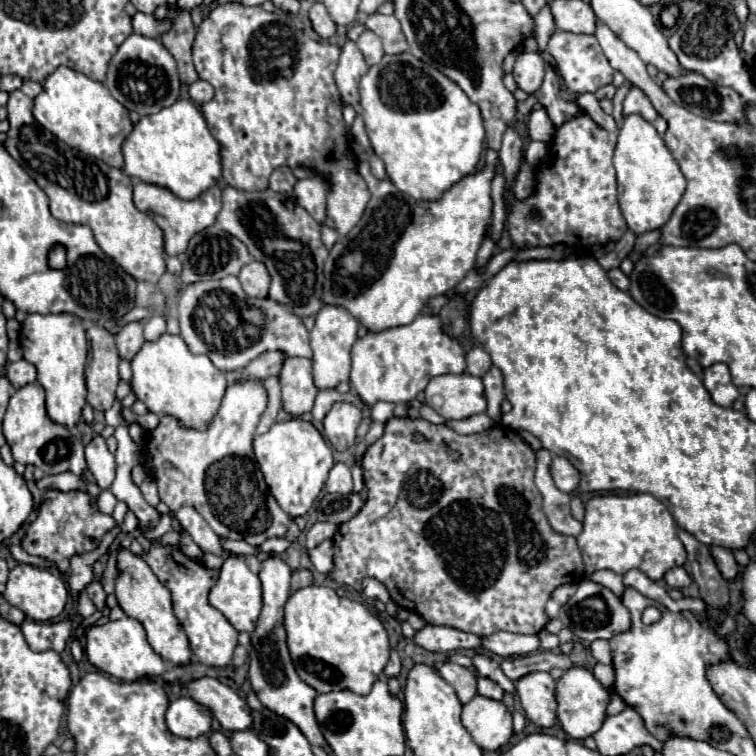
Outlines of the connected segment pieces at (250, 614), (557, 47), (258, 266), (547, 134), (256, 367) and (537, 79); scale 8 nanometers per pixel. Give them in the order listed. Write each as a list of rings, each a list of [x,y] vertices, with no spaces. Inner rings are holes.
[[[238,556],[226,558],[220,568],[220,578],[218,578],[216,586],[210,590],[210,604],[214,608],[218,608],[238,632],[242,632],[242,630],[254,632],[254,628],[258,624],[258,616],[262,612],[262,584],[260,584],[258,574],[250,572],[248,564],[242,558],[238,558]]]
[[[556,30],[546,46],[546,52],[554,58],[558,72],[562,74],[568,90],[572,92],[596,92],[600,86],[606,86],[612,82],[612,66],[608,66],[608,60],[604,58],[604,52],[600,50],[600,44],[590,34],[572,34],[564,30]]]
[[[250,262],[238,274],[242,290],[252,298],[266,298],[270,286],[270,274],[262,262]]]
[[[536,106],[530,114],[528,136],[530,136],[530,140],[542,140],[542,142],[550,142],[554,136],[554,126],[542,106]]]
[[[276,350],[276,352],[264,352],[260,354],[260,358],[252,360],[244,370],[242,370],[242,376],[244,378],[254,378],[254,380],[266,380],[270,376],[280,376],[280,370],[282,370],[282,364],[286,360],[286,354]]]
[[[522,52],[514,64],[514,80],[526,94],[534,94],[544,80],[546,62],[538,52]]]

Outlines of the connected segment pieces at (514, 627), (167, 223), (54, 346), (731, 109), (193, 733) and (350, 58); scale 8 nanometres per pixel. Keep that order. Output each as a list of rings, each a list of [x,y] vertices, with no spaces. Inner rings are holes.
[[[392,418],[392,420],[388,420],[386,422],[386,432],[384,432],[384,436],[380,438],[380,440],[376,440],[372,446],[368,446],[368,450],[366,450],[366,454],[364,454],[364,458],[362,458],[362,470],[364,470],[364,484],[366,484],[366,488],[368,488],[368,500],[364,502],[364,505],[348,522],[341,524],[338,527],[338,530],[334,536],[334,548],[336,548],[336,568],[334,568],[334,580],[336,582],[340,582],[340,584],[346,584],[346,586],[350,586],[350,588],[354,588],[354,590],[358,590],[358,586],[360,586],[360,580],[364,578],[364,576],[372,576],[372,578],[376,578],[376,580],[380,580],[386,588],[388,588],[388,592],[390,592],[390,596],[392,596],[392,600],[398,604],[398,606],[402,606],[402,608],[406,608],[406,610],[410,610],[410,612],[418,612],[428,624],[434,624],[434,626],[452,626],[452,628],[458,628],[458,630],[464,630],[464,632],[470,632],[470,634],[476,634],[476,636],[488,636],[488,634],[494,634],[494,632],[498,632],[498,630],[506,630],[506,632],[520,632],[520,634],[538,634],[540,630],[544,630],[546,628],[546,624],[550,622],[550,618],[548,618],[548,614],[546,614],[546,602],[548,602],[548,598],[550,598],[550,594],[558,588],[558,586],[562,586],[562,584],[578,584],[582,578],[584,578],[584,564],[582,564],[582,556],[580,556],[580,548],[578,548],[578,542],[576,542],[576,538],[572,538],[572,536],[564,536],[564,534],[558,534],[558,532],[554,532],[552,530],[552,526],[548,524],[548,520],[546,520],[546,514],[542,512],[542,494],[540,494],[540,490],[536,488],[536,484],[534,484],[534,474],[536,474],[536,460],[538,460],[538,456],[536,456],[536,452],[520,438],[520,434],[516,432],[516,430],[512,430],[512,428],[508,428],[508,426],[504,426],[504,424],[494,424],[490,430],[484,430],[484,432],[480,432],[480,434],[468,434],[468,436],[460,436],[460,434],[456,434],[452,428],[448,428],[448,426],[444,426],[444,424],[440,424],[440,426],[436,426],[436,424],[430,424],[430,422],[426,422],[426,420],[422,420],[422,418]],[[412,432],[420,432],[420,434],[424,434],[426,436],[426,440],[421,442],[414,442],[412,440]],[[444,444],[454,444],[454,452],[458,454],[458,458],[454,458],[446,448],[444,448]],[[408,470],[414,470],[414,486],[404,486],[402,488],[402,492],[400,492],[400,486],[402,486],[402,482],[404,482],[404,474],[408,474]],[[396,492],[400,492],[400,502],[396,502],[396,506],[394,506],[394,496],[396,496]]]
[[[138,182],[134,186],[134,204],[140,212],[148,214],[164,230],[164,250],[166,250],[168,256],[182,254],[188,248],[188,242],[194,234],[202,232],[204,228],[208,228],[216,222],[216,216],[222,208],[218,186],[208,188],[204,194],[200,194],[194,200],[182,200],[176,194],[172,194],[168,188],[148,184],[148,182]]]
[[[28,314],[22,322],[20,344],[24,360],[32,362],[38,370],[38,382],[46,390],[46,410],[54,422],[72,428],[80,420],[82,406],[86,404],[86,360],[88,340],[82,318],[74,314]]]
[[[682,72],[680,76],[668,76],[662,84],[664,92],[682,108],[708,118],[708,120],[716,120],[716,122],[740,122],[746,120],[744,116],[744,100],[740,98],[740,94],[736,94],[732,88],[720,86],[720,84],[712,84],[708,78],[704,78],[702,74],[696,72]]]
[[[184,696],[170,702],[166,712],[168,730],[180,738],[198,738],[210,734],[212,730],[212,712],[206,706],[200,706],[192,698]]]
[[[346,40],[346,44],[342,46],[338,68],[334,72],[334,80],[336,80],[336,86],[340,90],[344,104],[358,106],[358,102],[360,102],[358,82],[366,72],[368,72],[368,64],[366,64],[364,56],[360,54],[358,46],[352,40]]]

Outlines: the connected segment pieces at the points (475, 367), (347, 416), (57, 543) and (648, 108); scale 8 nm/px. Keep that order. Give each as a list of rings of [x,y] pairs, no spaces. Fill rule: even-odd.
[[[480,346],[472,348],[472,350],[466,354],[466,372],[468,372],[468,374],[482,378],[490,368],[492,368],[492,360],[490,360],[488,352],[484,352]]]
[[[336,402],[324,418],[324,432],[334,450],[346,452],[356,444],[356,428],[362,420],[362,410],[350,402]]]
[[[46,492],[38,518],[30,524],[26,538],[22,540],[22,548],[28,554],[42,556],[52,560],[54,566],[68,574],[68,562],[74,554],[92,552],[100,546],[106,532],[116,528],[116,520],[112,516],[100,514],[96,508],[90,506],[88,492]]]
[[[630,88],[630,92],[624,98],[624,108],[622,108],[622,116],[630,116],[630,114],[640,114],[644,120],[654,122],[658,112],[654,110],[652,102],[646,98],[646,94],[638,88]]]

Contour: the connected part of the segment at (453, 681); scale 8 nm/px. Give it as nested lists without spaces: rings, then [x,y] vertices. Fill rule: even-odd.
[[[444,662],[444,666],[438,670],[438,674],[454,688],[458,700],[462,704],[470,702],[472,696],[476,694],[476,676],[470,668],[452,664],[452,662]]]

